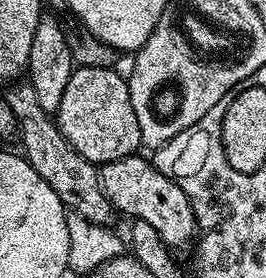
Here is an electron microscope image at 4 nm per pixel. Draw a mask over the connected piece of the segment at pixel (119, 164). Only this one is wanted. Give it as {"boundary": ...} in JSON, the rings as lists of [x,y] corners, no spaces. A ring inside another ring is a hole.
{"boundary":[[[142,155],[116,159],[101,166],[98,178],[102,184],[104,195],[119,214],[127,213],[134,221],[148,223],[158,232],[158,238],[171,250],[178,249],[195,240],[196,226],[192,203],[188,203],[188,195],[168,179],[157,167],[153,160],[142,158]]]}

